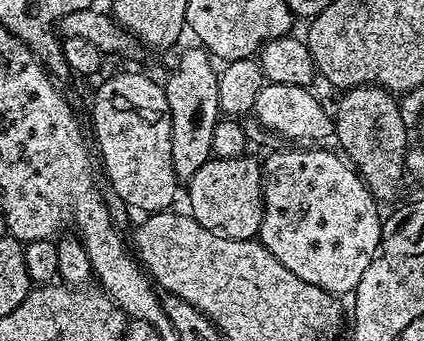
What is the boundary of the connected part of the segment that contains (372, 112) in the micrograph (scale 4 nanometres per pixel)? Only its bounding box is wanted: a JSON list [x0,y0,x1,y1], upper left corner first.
[334,86,408,203]

